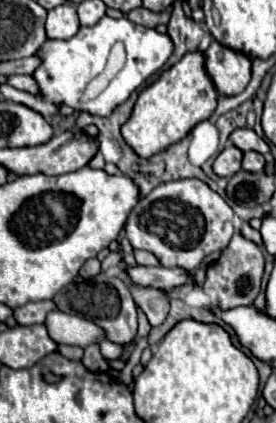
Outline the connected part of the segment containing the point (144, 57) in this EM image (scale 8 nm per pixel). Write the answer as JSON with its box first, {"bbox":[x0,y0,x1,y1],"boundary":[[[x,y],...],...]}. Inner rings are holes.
{"bbox":[34,16,172,116],"boundary":[[[104,16],[96,26],[80,26],[78,34],[70,40],[46,40],[44,46],[36,52],[42,64],[36,68],[34,78],[38,80],[42,100],[52,100],[56,104],[68,104],[76,110],[88,110],[90,114],[108,116],[118,104],[122,104],[142,82],[146,82],[154,72],[158,72],[168,56],[172,54],[172,40],[168,34],[160,34],[152,28],[130,22],[128,18],[108,18]],[[116,42],[122,42],[126,48],[124,68],[110,80],[110,84],[92,100],[82,100],[82,94],[90,80],[94,80],[108,62],[110,50]]]}

